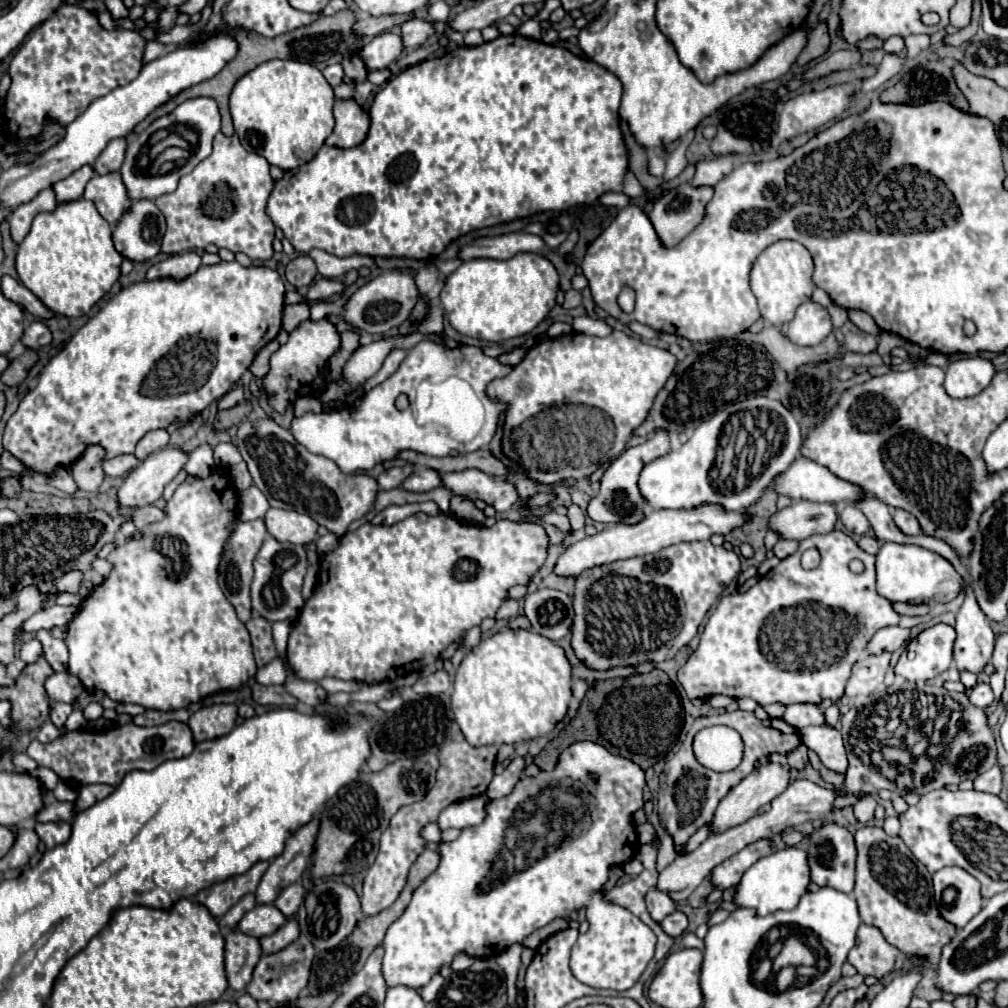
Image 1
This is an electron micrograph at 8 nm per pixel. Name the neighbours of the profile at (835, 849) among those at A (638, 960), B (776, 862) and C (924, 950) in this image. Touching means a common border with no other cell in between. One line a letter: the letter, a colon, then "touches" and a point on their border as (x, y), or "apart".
A: apart
B: touches (808, 864)
C: touches (855, 861)

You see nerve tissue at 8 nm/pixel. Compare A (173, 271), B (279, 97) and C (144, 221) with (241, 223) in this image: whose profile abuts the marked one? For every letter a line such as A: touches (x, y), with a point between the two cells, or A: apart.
A: touches (185, 251)
B: touches (252, 151)
C: touches (165, 223)

